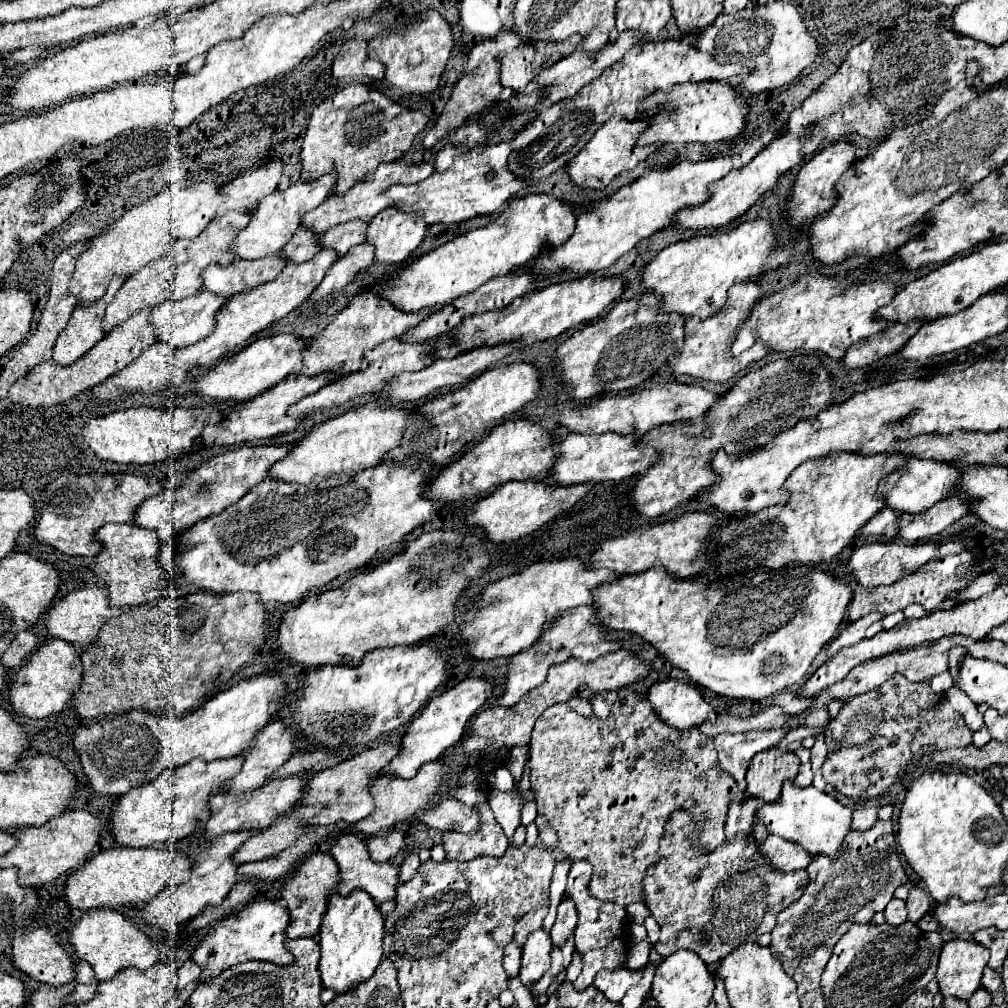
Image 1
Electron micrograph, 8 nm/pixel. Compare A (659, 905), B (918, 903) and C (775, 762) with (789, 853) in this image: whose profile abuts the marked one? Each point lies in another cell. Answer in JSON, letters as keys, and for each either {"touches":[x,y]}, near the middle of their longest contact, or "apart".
{"A":{"touches":[771,866]},"B":"apart","C":"apart"}

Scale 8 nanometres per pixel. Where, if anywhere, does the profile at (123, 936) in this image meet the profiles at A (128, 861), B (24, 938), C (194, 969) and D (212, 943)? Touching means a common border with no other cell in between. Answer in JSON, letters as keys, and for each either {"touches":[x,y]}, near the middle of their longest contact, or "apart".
{"A":{"touches":[101,908]},"B":{"touches":[71,950]},"C":"apart","D":"apart"}

